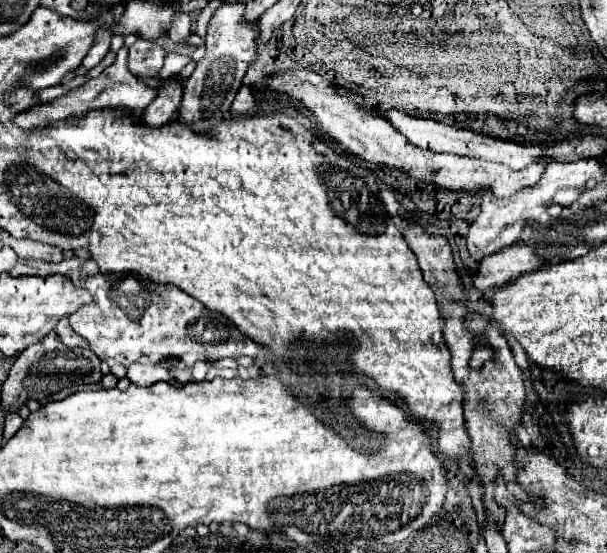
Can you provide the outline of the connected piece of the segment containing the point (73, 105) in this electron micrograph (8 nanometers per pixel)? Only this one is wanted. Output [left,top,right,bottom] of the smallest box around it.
[16,50,156,130]

